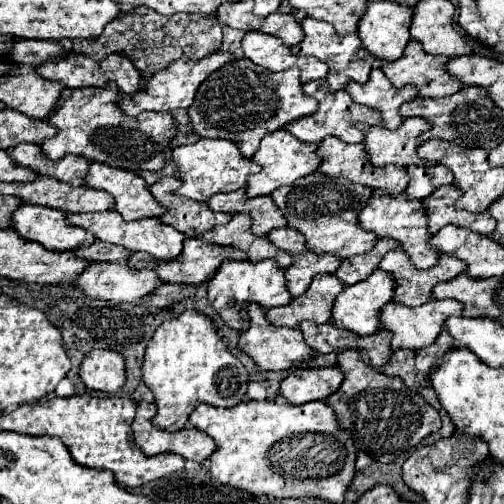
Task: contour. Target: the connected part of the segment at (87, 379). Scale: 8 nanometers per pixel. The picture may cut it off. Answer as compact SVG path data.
M94 349L84 357L80 377L88 389L116 393L126 383L124 357L112 349Z

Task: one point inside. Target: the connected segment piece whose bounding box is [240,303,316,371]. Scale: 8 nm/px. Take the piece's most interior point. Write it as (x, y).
(273, 348)

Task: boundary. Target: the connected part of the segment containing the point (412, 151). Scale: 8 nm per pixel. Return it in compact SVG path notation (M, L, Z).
M408 117L394 131L382 126L372 126L366 131L366 141L364 141L368 149L368 159L376 167L424 165L428 161L418 157L416 147L420 145L420 135L428 129L430 123L420 117Z

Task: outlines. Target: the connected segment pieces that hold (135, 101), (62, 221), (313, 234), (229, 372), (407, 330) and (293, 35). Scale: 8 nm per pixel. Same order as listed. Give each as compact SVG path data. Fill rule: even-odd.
M216 51L216 55L208 55L208 57L200 59L200 61L182 61L180 59L180 61L172 63L170 67L154 73L146 81L144 91L138 91L138 93L134 93L130 97L126 95L120 101L120 107L132 117L136 117L136 115L140 115L144 111L158 113L158 111L174 111L178 107L190 107L192 99L196 97L196 91L198 91L200 83L204 83L204 79L208 79L208 75L212 75L214 71L218 71L220 67L224 67L224 65L228 65L232 61L236 61L236 57L232 53L222 53L222 51Z
M22 205L14 213L14 229L28 241L36 241L50 251L72 251L84 245L92 245L96 237L80 227L66 223L66 213L42 207Z
M312 173L296 181L296 185L280 187L272 193L274 203L280 207L282 215L288 219L288 225L298 229L308 243L308 249L314 253L332 253L342 259L368 253L376 245L376 235L364 231L360 223L356 223L356 215L364 203L372 197L370 187L352 183L344 177L328 177L324 173Z
M184 311L156 329L146 347L142 379L156 395L158 415L152 423L162 431L180 431L188 425L190 413L200 403L236 407L246 395L248 371L218 337L212 319L198 311Z
M432 299L420 307L406 307L406 305L400 305L400 303L388 303L382 307L382 313L380 313L380 321L382 321L382 327L392 331L392 349L398 351L398 349L422 349L422 347L428 347L436 341L436 337L442 333L444 329L444 323L448 317L456 315L460 317L464 311L464 305L456 299Z
M276 13L276 15L268 15L260 27L260 31L270 33L274 37L280 37L286 45L296 45L304 39L302 27L296 21L296 17L292 13Z

